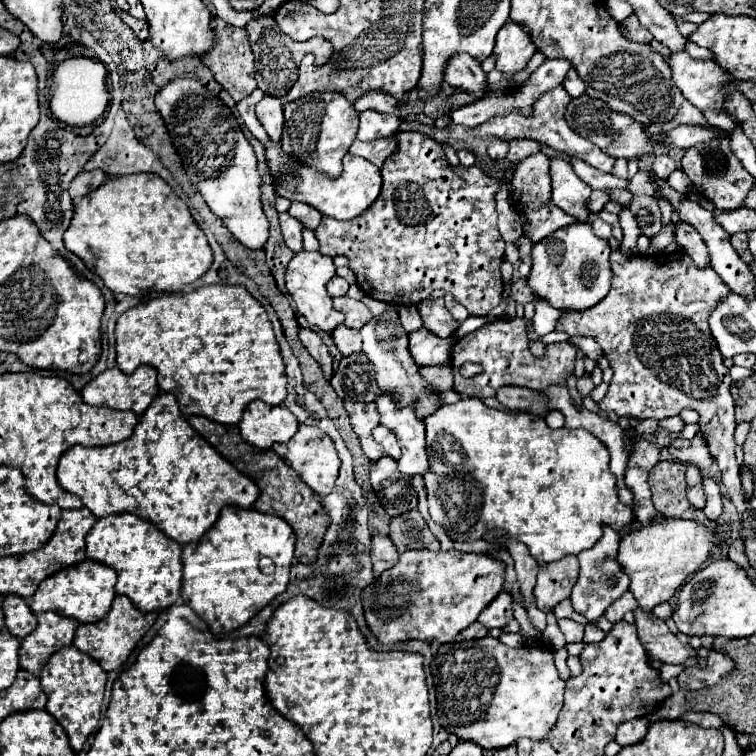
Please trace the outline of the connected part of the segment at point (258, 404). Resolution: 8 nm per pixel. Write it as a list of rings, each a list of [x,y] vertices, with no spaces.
[[[253,400],[239,422],[241,436],[257,446],[271,448],[275,442],[289,442],[297,432],[299,422],[285,406],[269,406],[261,400]]]

